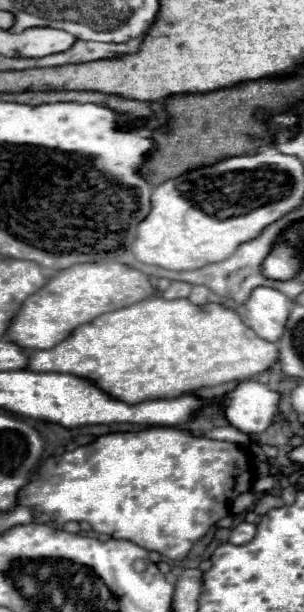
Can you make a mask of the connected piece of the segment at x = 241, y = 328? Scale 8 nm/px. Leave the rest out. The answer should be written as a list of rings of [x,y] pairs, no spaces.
[[[152,296],[128,308],[120,308],[98,316],[90,324],[76,328],[72,336],[68,336],[64,342],[60,342],[50,350],[32,352],[32,368],[28,370],[66,372],[92,378],[110,396],[136,404],[150,398],[174,398],[184,392],[194,392],[224,382],[250,380],[256,378],[258,374],[268,372],[276,360],[278,360],[276,344],[258,338],[254,330],[248,328],[232,308],[226,308],[216,302],[196,306],[186,298],[164,300]]]

